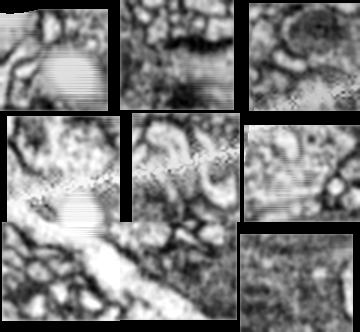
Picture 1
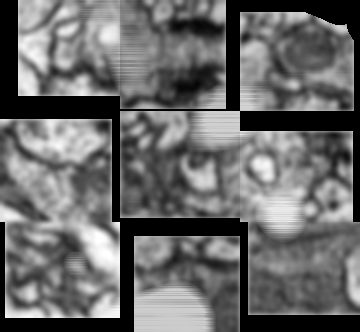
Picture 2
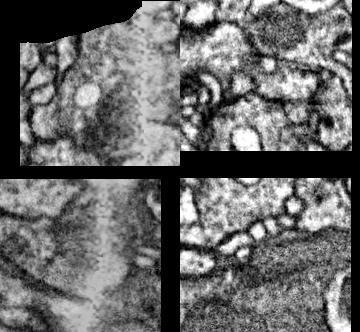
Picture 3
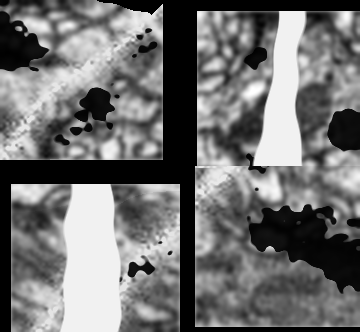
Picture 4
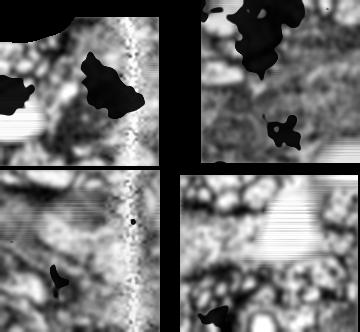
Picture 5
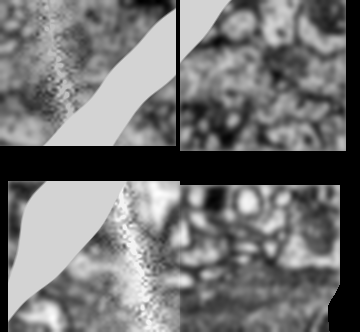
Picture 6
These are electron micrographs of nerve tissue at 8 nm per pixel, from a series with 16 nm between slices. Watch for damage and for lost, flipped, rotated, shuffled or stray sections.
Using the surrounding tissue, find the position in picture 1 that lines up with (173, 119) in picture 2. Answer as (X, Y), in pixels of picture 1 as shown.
(172, 144)

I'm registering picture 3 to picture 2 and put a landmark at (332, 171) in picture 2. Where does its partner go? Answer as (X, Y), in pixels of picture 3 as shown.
(316, 140)

